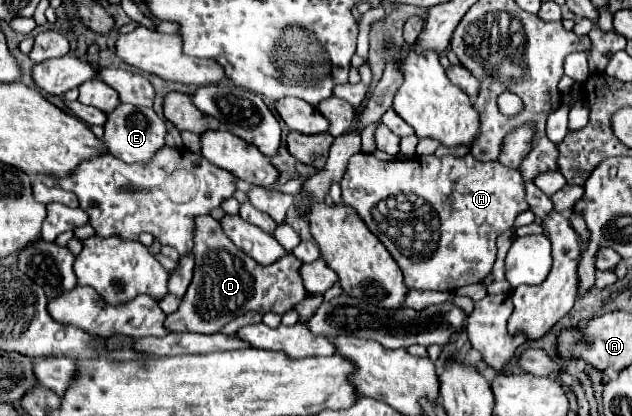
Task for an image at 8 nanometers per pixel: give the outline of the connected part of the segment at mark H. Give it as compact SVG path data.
M356 153L354 157L350 157L350 163L346 167L346 175L342 177L342 201L350 207L354 207L358 211L358 215L364 219L364 223L368 225L368 229L384 243L384 247L388 249L388 253L394 257L394 261L398 263L402 275L404 275L404 283L410 289L436 289L436 291L456 291L458 287L464 285L472 285L472 283L480 283L490 271L492 265L496 261L496 239L498 235L510 231L510 227L514 225L514 219L518 217L518 213L522 213L526 207L524 201L524 191L522 191L522 177L518 169L508 169L504 165L500 165L498 161L488 161L482 163L478 159L474 159L470 153L464 157L436 157L436 155L426 155L426 157L418 157L418 159L390 159L390 161L380 161L370 153Z

